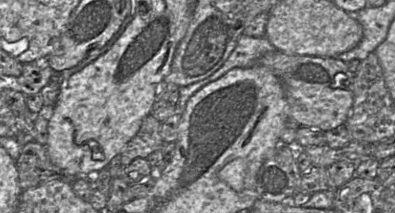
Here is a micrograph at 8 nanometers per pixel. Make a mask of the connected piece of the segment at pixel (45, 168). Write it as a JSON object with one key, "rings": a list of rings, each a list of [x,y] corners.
{"rings":[[[34,141],[22,147],[16,160],[19,185],[22,190],[37,187],[52,181],[74,182],[77,176],[71,176],[55,166],[44,145]]]}

